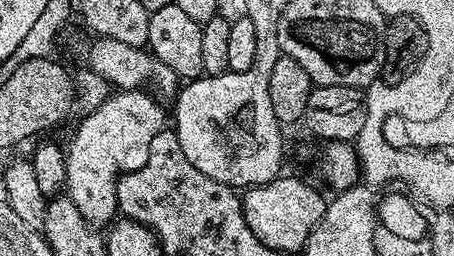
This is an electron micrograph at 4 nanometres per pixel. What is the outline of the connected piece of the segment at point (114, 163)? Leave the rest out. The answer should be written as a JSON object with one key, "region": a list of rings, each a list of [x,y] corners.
{"region":[[[142,88],[117,91],[97,109],[89,111],[79,124],[72,142],[66,146],[64,186],[67,197],[87,222],[101,226],[115,219],[119,211],[119,177],[139,171],[148,162],[152,142],[165,129],[164,110],[159,103],[159,99]]]}

